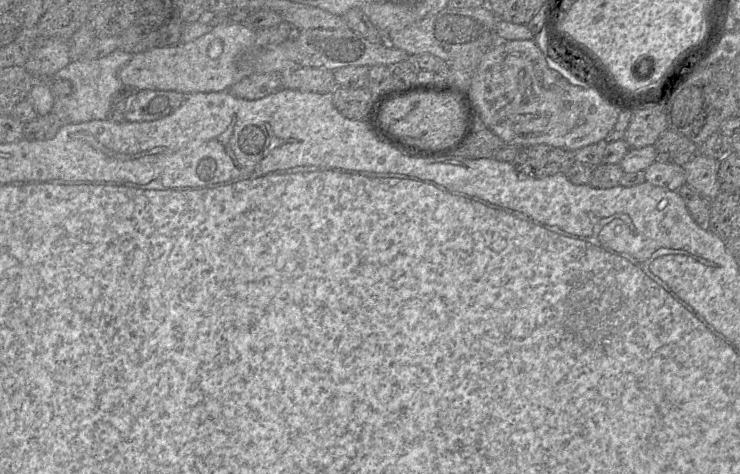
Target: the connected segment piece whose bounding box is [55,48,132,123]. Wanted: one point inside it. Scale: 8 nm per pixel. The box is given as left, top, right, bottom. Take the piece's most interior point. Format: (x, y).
(94, 82)

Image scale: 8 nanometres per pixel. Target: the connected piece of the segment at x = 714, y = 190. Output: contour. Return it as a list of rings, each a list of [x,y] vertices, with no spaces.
[[[697,154],[683,166],[686,174],[686,184],[693,187],[707,200],[713,200],[720,192],[718,183],[719,161]]]

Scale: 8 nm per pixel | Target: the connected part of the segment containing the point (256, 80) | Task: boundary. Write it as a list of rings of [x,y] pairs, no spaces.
[[[254,73],[237,82],[229,91],[238,98],[257,100],[281,88],[281,73]]]

